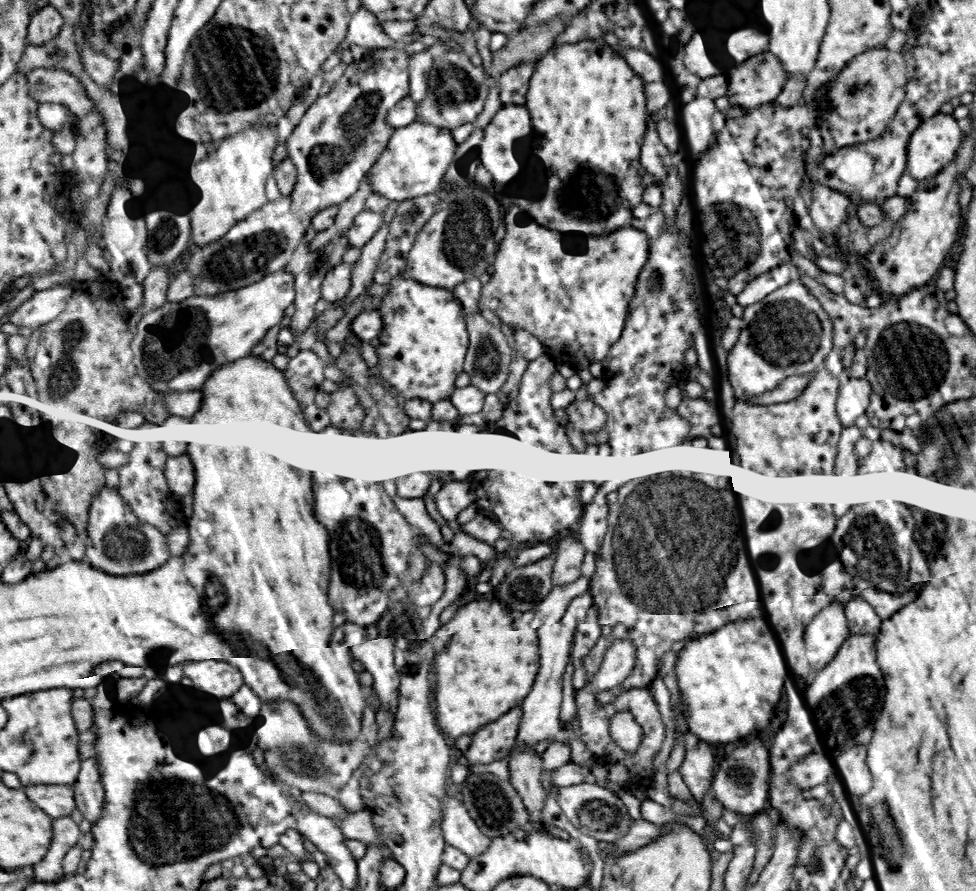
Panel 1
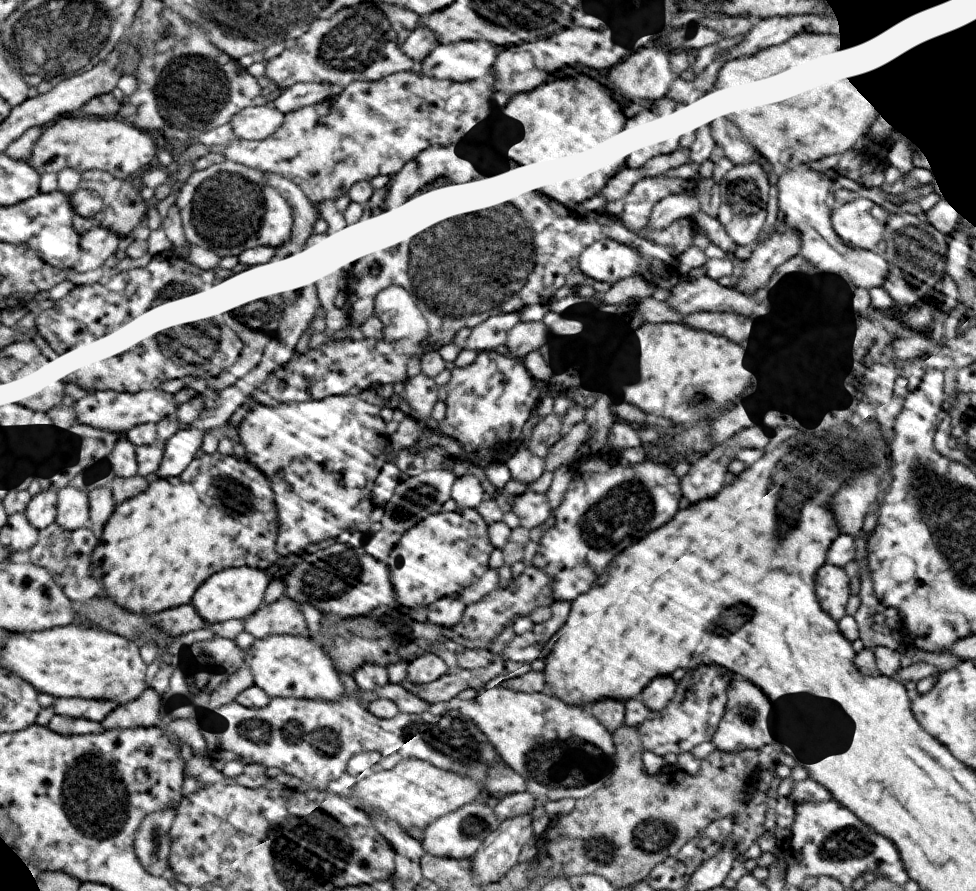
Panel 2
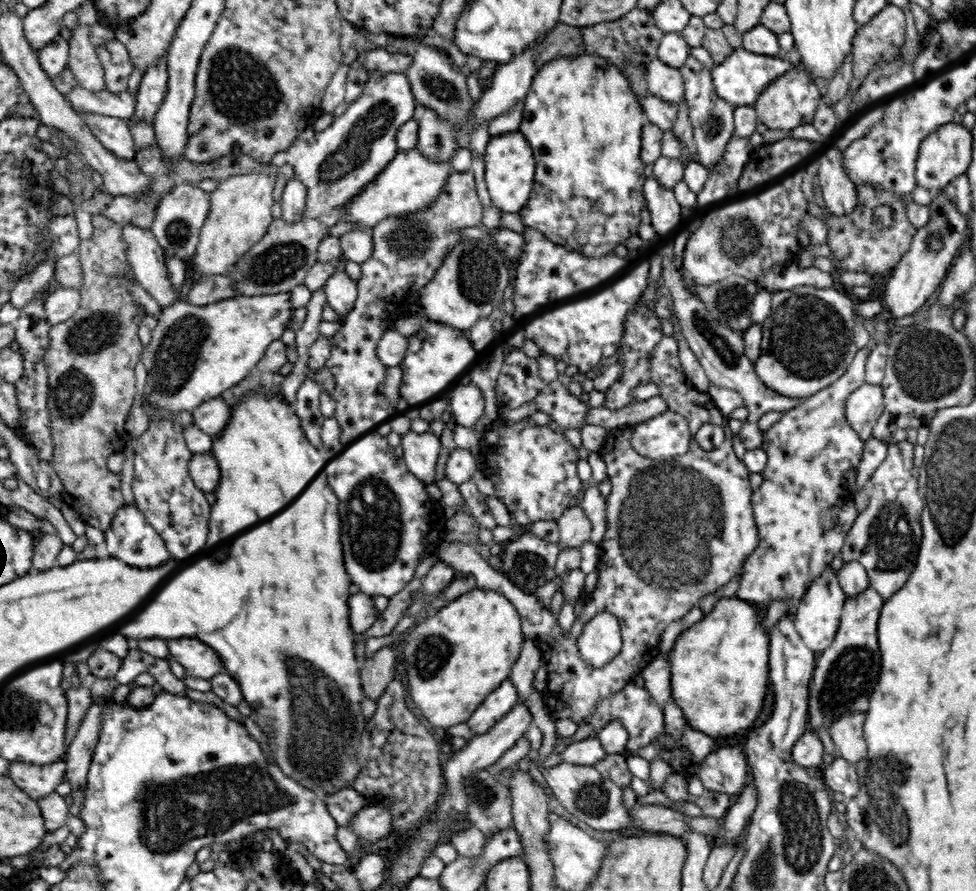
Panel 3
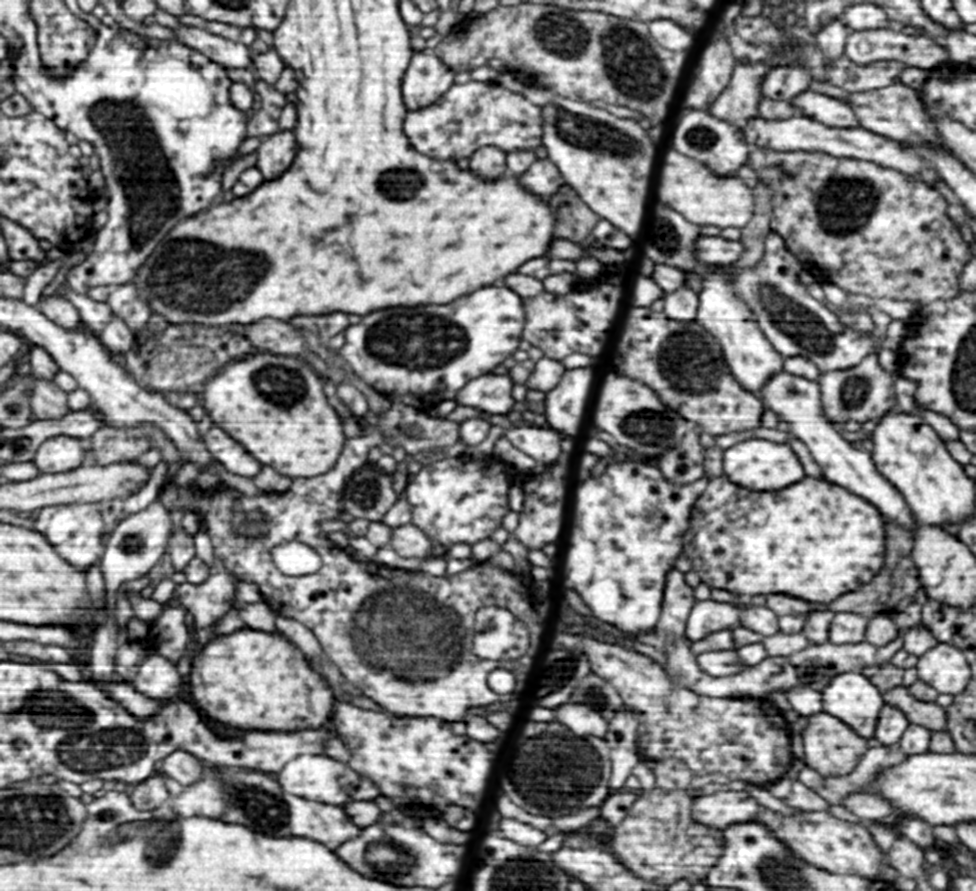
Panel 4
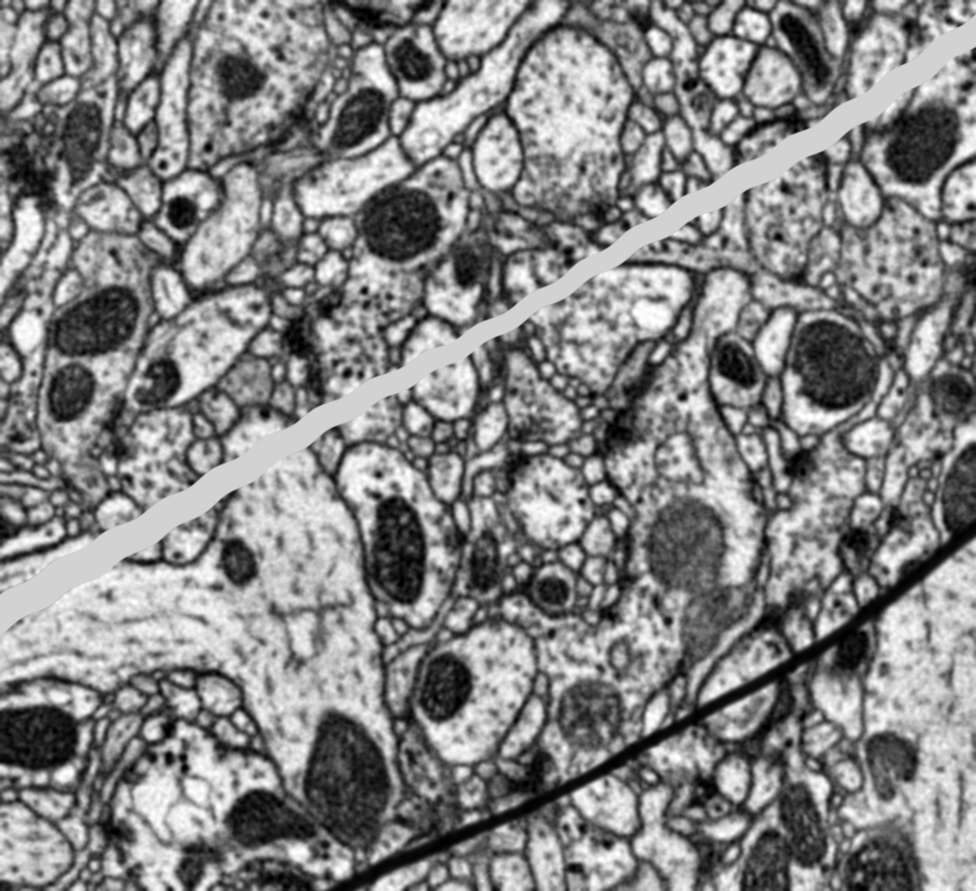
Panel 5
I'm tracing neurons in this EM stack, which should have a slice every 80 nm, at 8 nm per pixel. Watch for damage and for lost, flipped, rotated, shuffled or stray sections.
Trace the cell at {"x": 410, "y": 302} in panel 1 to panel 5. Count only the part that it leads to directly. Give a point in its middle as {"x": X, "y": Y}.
{"x": 444, "y": 379}

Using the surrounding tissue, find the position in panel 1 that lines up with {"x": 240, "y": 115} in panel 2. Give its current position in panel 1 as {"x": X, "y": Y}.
{"x": 864, "y": 393}

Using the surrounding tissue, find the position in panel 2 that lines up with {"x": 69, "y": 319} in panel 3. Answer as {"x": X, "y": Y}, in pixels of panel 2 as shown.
{"x": 594, "y": 873}

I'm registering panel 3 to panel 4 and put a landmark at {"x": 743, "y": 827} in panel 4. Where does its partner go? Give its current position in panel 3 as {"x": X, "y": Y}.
{"x": 854, "y": 154}

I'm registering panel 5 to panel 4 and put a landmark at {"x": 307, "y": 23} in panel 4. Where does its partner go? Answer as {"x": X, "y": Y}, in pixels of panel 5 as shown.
{"x": 82, "y": 663}

